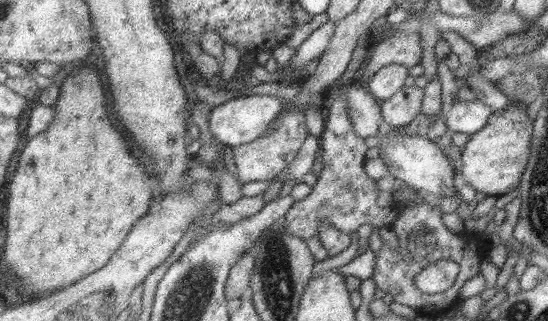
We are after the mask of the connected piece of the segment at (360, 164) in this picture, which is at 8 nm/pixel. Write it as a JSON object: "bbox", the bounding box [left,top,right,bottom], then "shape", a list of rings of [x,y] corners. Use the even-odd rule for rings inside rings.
{"bbox":[283,94,395,262],"shape":[[[344,94],[331,101],[327,121],[319,138],[319,153],[323,169],[312,186],[311,192],[301,200],[295,200],[283,216],[285,230],[293,236],[303,238],[313,261],[320,262],[328,257],[327,250],[321,245],[317,236],[317,227],[325,219],[331,227],[343,232],[355,232],[359,225],[368,223],[371,226],[388,226],[395,220],[392,207],[379,207],[375,203],[379,189],[373,180],[364,173],[365,151],[367,146],[363,138],[355,135],[351,121],[345,112]]]}

